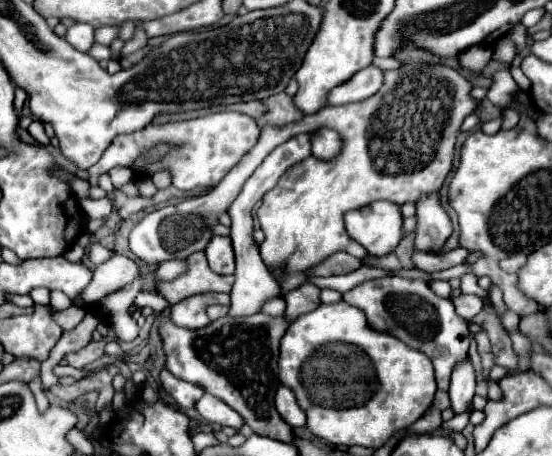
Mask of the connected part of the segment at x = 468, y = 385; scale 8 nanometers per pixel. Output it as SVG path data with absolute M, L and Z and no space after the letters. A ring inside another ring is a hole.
M465 358L463 362L459 362L459 366L455 366L451 374L449 398L455 414L467 410L471 406L473 396L475 396L475 368L471 364L471 358Z

